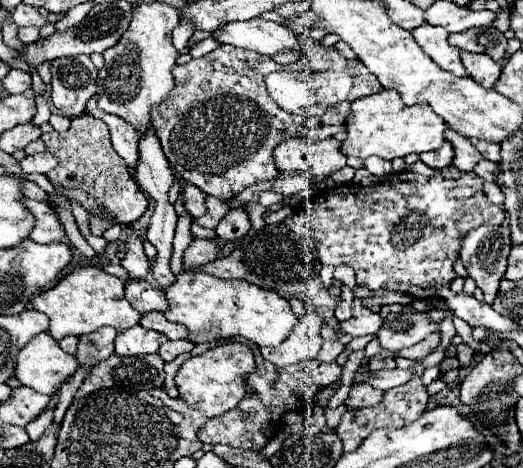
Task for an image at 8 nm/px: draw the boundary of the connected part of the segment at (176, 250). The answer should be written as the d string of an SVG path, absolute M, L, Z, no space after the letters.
M189 214L185 216L179 216L179 222L177 222L177 232L175 232L175 240L173 240L173 256L171 256L171 272L177 276L181 274L181 262L183 262L183 250L191 244L193 236L189 232L191 228L191 222L193 218Z

